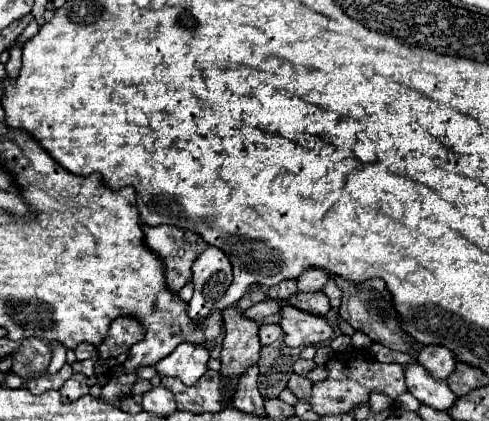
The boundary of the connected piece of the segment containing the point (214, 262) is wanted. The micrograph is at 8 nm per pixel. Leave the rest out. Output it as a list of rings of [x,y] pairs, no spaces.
[[[208,246],[192,264],[194,296],[188,304],[190,318],[204,318],[232,284],[230,260],[218,248]]]

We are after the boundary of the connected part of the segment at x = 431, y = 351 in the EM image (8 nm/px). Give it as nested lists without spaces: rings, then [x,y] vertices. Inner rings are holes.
[[[424,346],[418,354],[418,364],[426,368],[426,372],[436,380],[446,380],[454,370],[454,354],[448,348],[440,346]]]

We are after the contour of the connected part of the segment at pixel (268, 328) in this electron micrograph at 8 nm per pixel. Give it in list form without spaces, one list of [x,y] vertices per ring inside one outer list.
[[[264,324],[260,326],[260,346],[270,346],[274,340],[282,336],[278,324]]]

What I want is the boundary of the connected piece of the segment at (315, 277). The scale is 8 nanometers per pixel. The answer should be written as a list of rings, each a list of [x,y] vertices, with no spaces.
[[[310,268],[308,272],[304,272],[304,276],[300,276],[298,280],[298,290],[300,292],[318,292],[322,290],[322,286],[328,282],[328,274],[324,270],[318,268]]]

